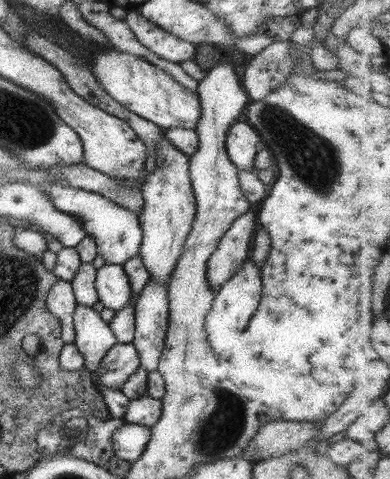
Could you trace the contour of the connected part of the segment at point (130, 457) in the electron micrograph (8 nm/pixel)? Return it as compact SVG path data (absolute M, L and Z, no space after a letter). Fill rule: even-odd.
M135 423L121 424L113 432L113 456L120 461L129 463L138 460L149 437L150 431L148 427Z

